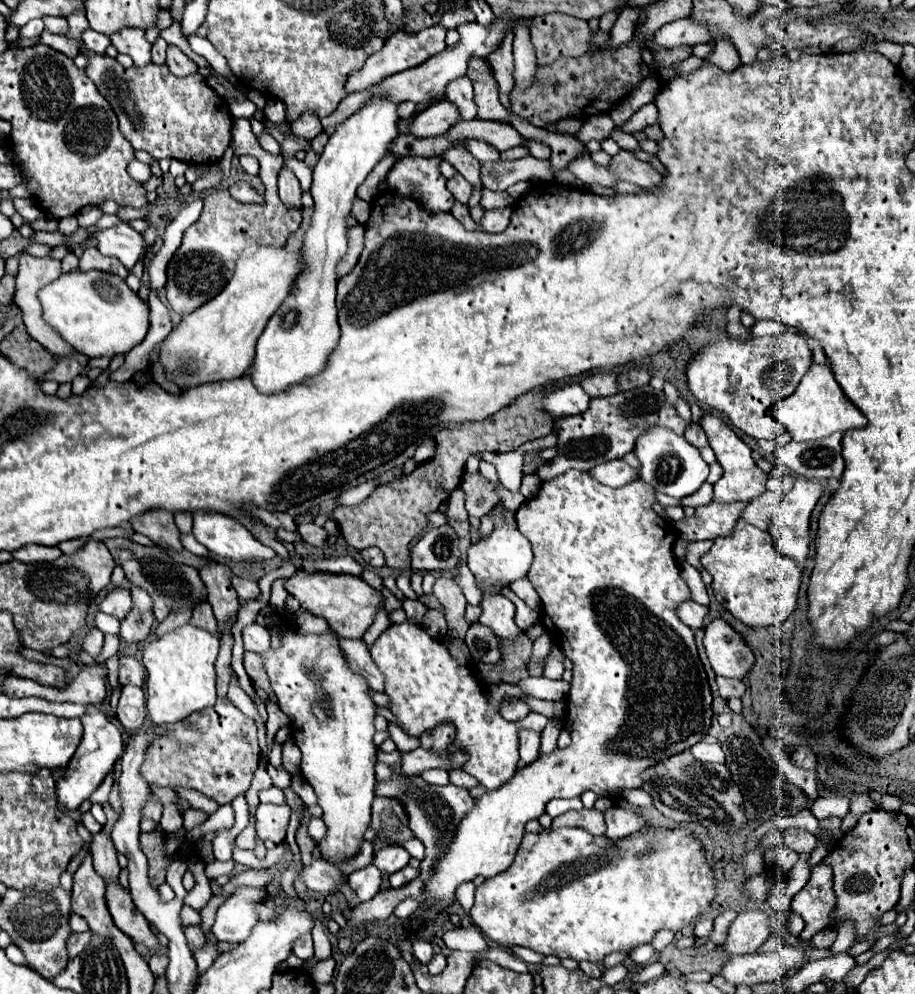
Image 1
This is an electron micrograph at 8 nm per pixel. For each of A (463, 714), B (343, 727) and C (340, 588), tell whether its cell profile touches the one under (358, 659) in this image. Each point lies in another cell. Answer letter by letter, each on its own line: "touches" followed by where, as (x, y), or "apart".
A: touches (377, 668)
B: touches (351, 667)
C: touches (350, 638)

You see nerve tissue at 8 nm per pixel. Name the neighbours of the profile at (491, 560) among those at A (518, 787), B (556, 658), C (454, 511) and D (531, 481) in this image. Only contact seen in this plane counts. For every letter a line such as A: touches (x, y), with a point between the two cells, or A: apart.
A: touches (531, 548)
B: apart
C: apart
D: apart

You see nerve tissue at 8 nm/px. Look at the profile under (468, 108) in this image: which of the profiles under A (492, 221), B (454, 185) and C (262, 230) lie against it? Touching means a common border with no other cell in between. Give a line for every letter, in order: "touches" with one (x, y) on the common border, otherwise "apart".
A: apart
B: apart
C: apart

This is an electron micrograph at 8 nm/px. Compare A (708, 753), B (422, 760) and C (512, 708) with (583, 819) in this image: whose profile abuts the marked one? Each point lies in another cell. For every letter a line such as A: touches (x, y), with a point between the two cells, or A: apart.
A: apart
B: apart
C: apart

